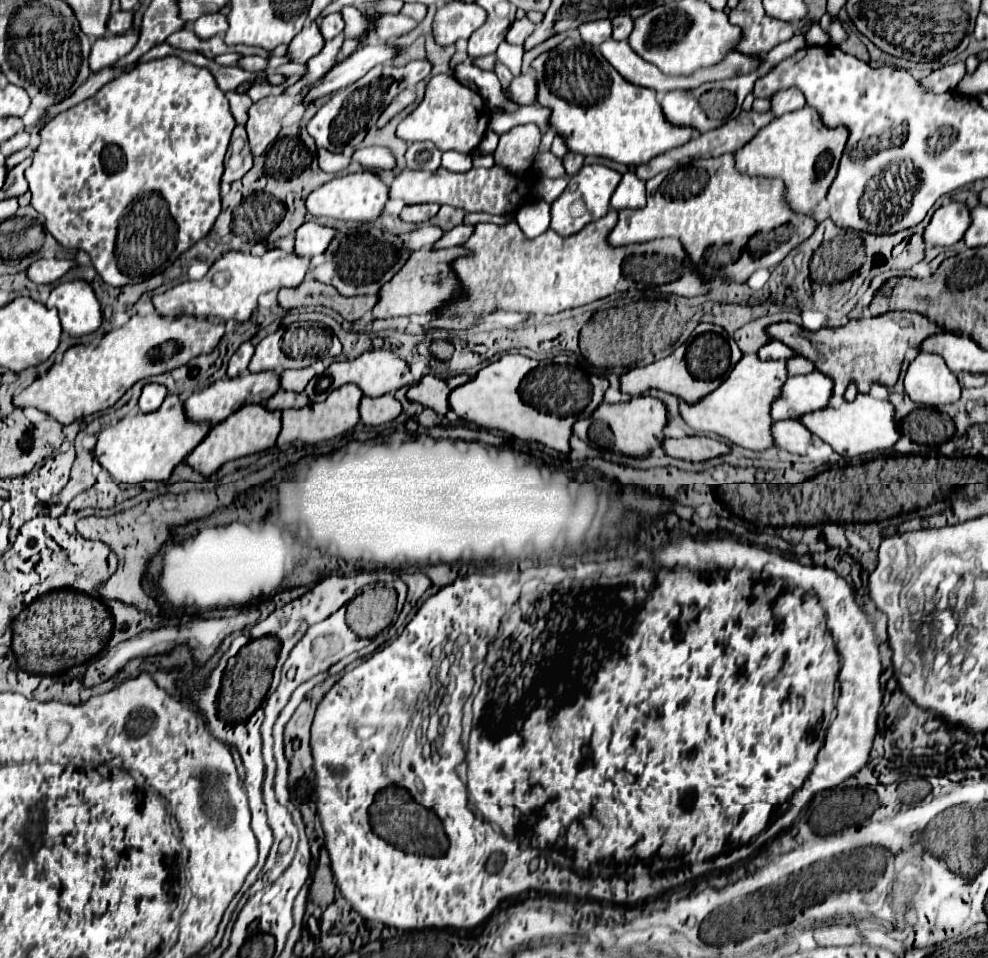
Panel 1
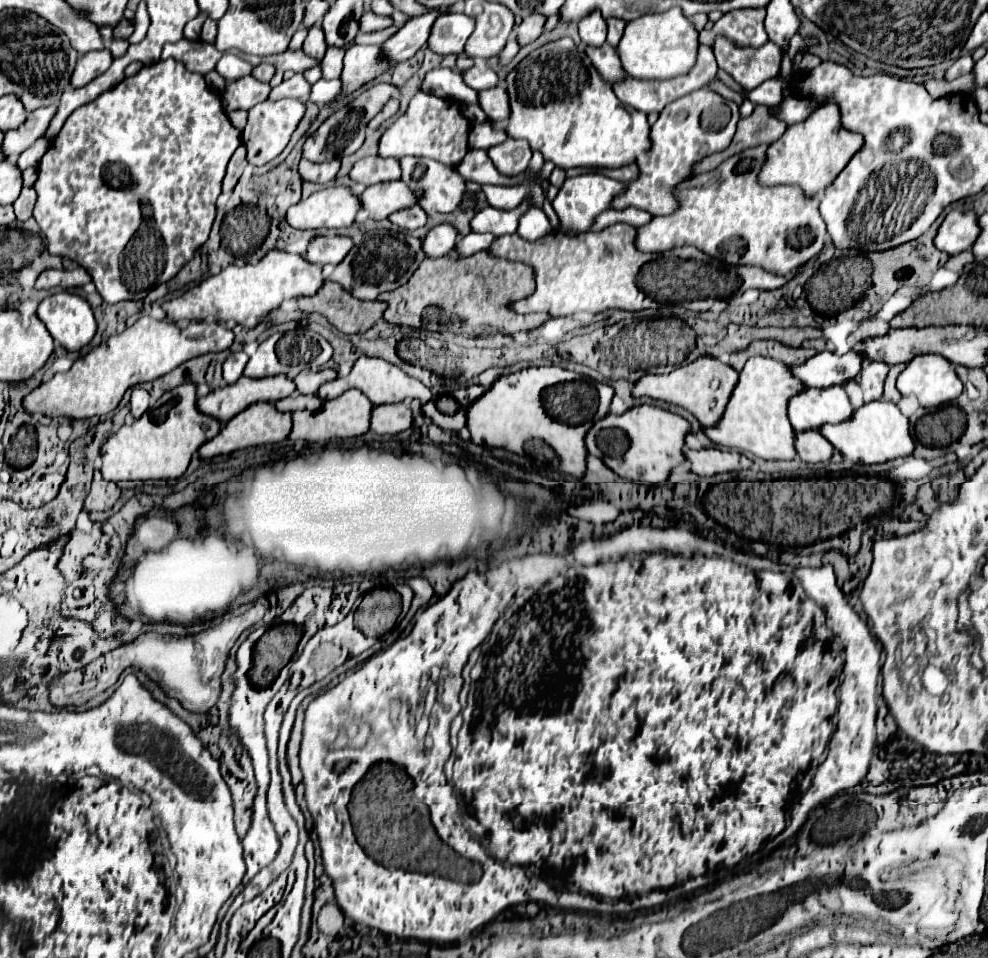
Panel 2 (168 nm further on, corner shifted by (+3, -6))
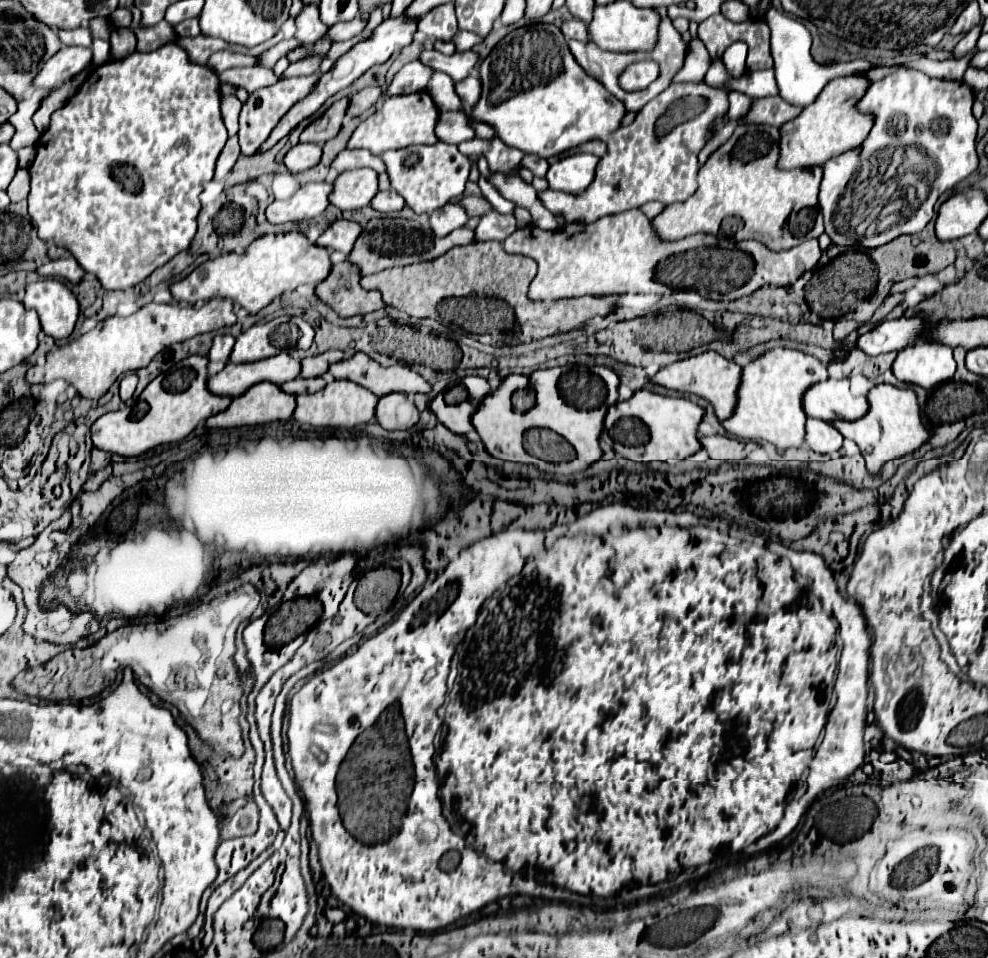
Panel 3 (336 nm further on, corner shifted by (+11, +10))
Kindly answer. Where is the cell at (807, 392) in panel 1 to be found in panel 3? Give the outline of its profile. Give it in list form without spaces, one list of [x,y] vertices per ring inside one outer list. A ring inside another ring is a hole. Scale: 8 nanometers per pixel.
[[[828,378],[824,382],[812,384],[802,396],[802,410],[810,418],[818,420],[856,420],[866,414],[868,402],[864,396],[854,396],[850,392],[850,382],[846,378]]]

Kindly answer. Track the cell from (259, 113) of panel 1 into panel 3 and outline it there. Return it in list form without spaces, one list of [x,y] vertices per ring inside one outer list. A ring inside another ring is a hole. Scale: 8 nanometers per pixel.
[[[316,74],[312,76],[300,76],[300,78],[286,78],[286,80],[278,80],[272,86],[266,88],[258,88],[254,92],[250,92],[248,100],[242,106],[240,112],[240,148],[242,154],[256,154],[260,150],[260,146],[268,140],[268,136],[272,134],[272,130],[276,128],[276,124],[280,122],[280,118],[292,108],[292,104],[296,104],[296,100],[302,100],[314,86],[314,82],[318,80]]]

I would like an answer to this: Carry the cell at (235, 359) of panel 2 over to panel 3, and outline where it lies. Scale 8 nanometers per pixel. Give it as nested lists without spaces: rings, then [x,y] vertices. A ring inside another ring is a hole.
[[[216,334],[208,358],[212,362],[226,362],[230,358],[232,348],[234,348],[234,336],[230,336],[230,334]]]

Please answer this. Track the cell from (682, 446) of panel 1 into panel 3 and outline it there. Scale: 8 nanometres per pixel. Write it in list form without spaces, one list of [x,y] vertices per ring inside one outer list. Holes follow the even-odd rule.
[[[704,436],[700,438],[700,444],[714,460],[740,460],[752,450],[748,444],[730,440],[726,436]]]

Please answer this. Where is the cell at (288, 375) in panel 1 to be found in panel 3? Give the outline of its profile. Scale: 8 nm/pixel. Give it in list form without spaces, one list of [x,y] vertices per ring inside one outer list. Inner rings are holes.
[[[330,350],[330,352],[324,352],[324,354],[318,354],[318,356],[310,356],[310,358],[304,358],[302,360],[302,370],[300,370],[300,376],[302,378],[314,378],[314,376],[322,376],[328,366],[332,362],[338,362],[342,360],[342,352],[340,350]]]

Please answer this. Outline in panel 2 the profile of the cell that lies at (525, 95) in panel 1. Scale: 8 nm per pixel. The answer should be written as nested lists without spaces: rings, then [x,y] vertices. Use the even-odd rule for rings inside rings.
[[[498,84],[488,90],[480,90],[480,108],[486,112],[490,120],[506,122],[508,120],[508,94],[504,90],[504,84]]]

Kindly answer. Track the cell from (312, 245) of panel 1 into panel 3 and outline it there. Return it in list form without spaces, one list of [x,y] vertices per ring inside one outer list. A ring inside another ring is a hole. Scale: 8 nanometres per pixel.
[[[336,220],[330,224],[330,228],[326,228],[326,232],[322,232],[316,240],[318,246],[324,246],[324,248],[332,248],[332,250],[338,250],[338,252],[344,252],[348,254],[356,236],[360,234],[360,224],[358,222],[350,222],[350,220]]]

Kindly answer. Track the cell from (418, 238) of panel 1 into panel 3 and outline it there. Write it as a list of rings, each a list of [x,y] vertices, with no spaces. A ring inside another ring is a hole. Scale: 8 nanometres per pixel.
[[[448,202],[446,206],[434,210],[430,214],[430,228],[436,236],[448,236],[452,230],[464,226],[468,220],[464,208],[456,202]]]

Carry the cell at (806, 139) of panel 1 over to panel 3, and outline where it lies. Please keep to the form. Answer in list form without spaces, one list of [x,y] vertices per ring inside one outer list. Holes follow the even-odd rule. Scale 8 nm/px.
[[[842,76],[830,80],[812,104],[804,106],[794,120],[780,128],[778,168],[790,170],[822,166],[830,158],[860,146],[872,128],[872,116],[860,114],[854,108],[854,100],[864,96],[864,88],[868,88],[868,80],[862,76]]]

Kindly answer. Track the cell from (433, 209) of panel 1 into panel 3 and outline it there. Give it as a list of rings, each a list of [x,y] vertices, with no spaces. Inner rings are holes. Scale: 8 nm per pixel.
[[[379,174],[379,191],[372,200],[372,208],[376,208],[378,212],[398,212],[404,206],[404,198],[391,188],[389,177]]]

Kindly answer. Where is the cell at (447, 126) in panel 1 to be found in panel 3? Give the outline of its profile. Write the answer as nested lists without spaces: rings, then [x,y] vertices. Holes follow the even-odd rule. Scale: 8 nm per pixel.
[[[426,90],[392,96],[354,130],[348,148],[366,148],[372,154],[382,154],[386,150],[398,150],[412,144],[436,144],[440,142],[436,136],[438,116],[438,108]]]

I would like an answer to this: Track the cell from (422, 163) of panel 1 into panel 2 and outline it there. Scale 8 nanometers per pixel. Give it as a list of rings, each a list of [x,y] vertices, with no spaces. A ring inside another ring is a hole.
[[[400,158],[402,180],[416,192],[418,206],[424,212],[450,214],[458,210],[460,202],[467,192],[465,180],[456,168],[446,166],[434,160],[424,158]]]

